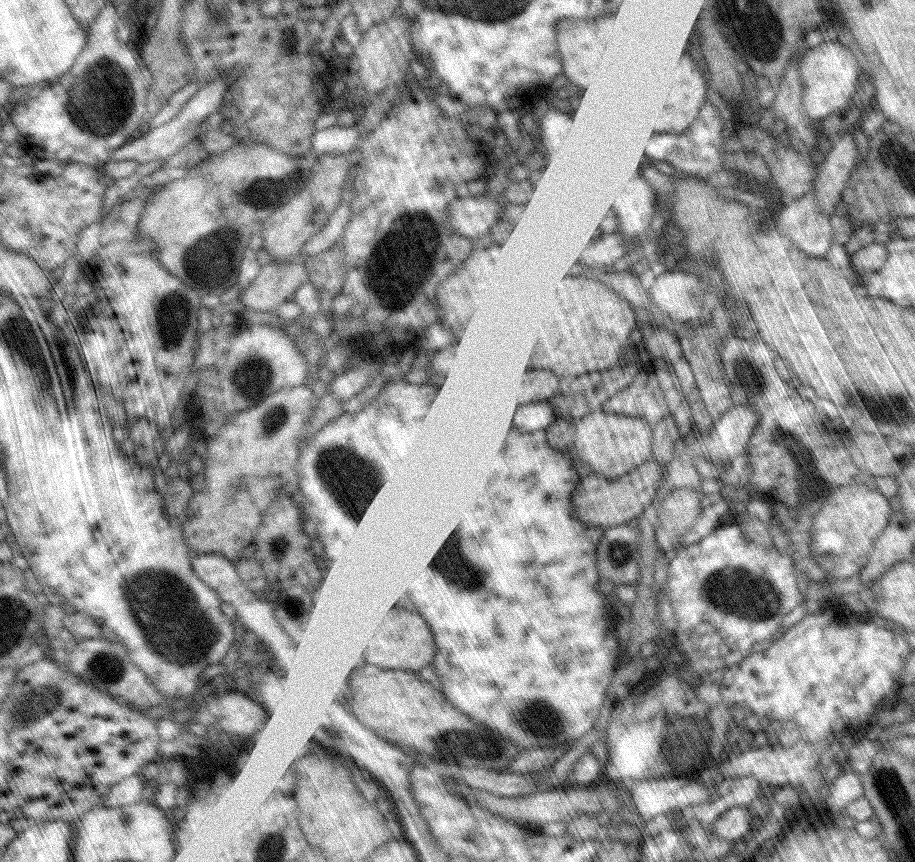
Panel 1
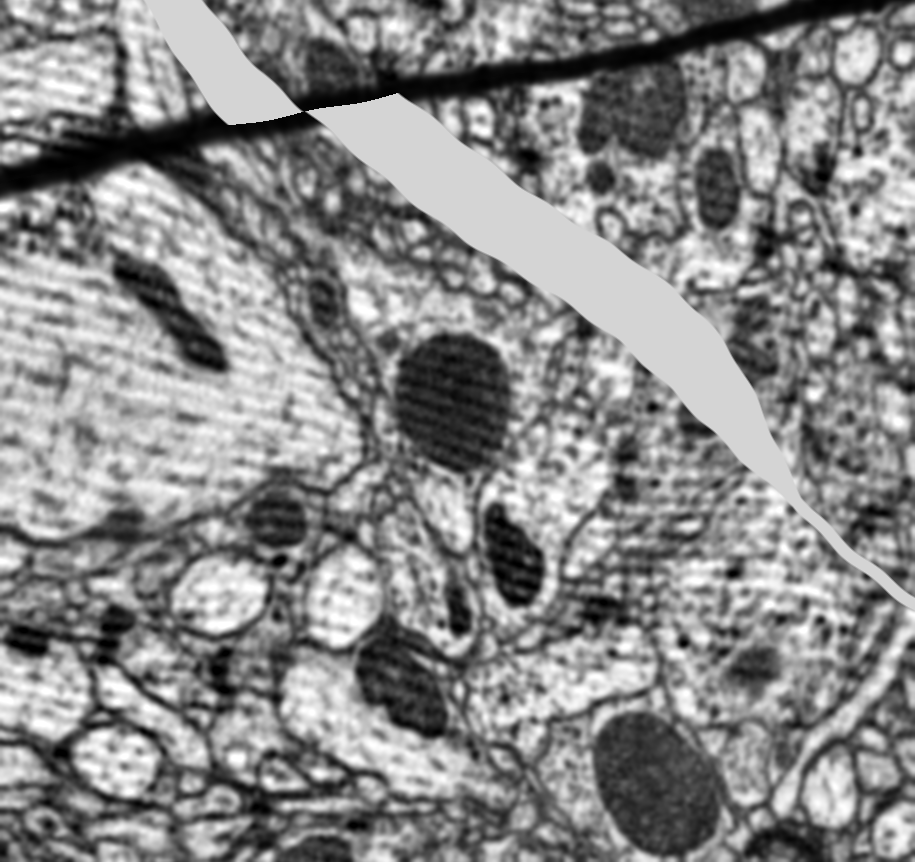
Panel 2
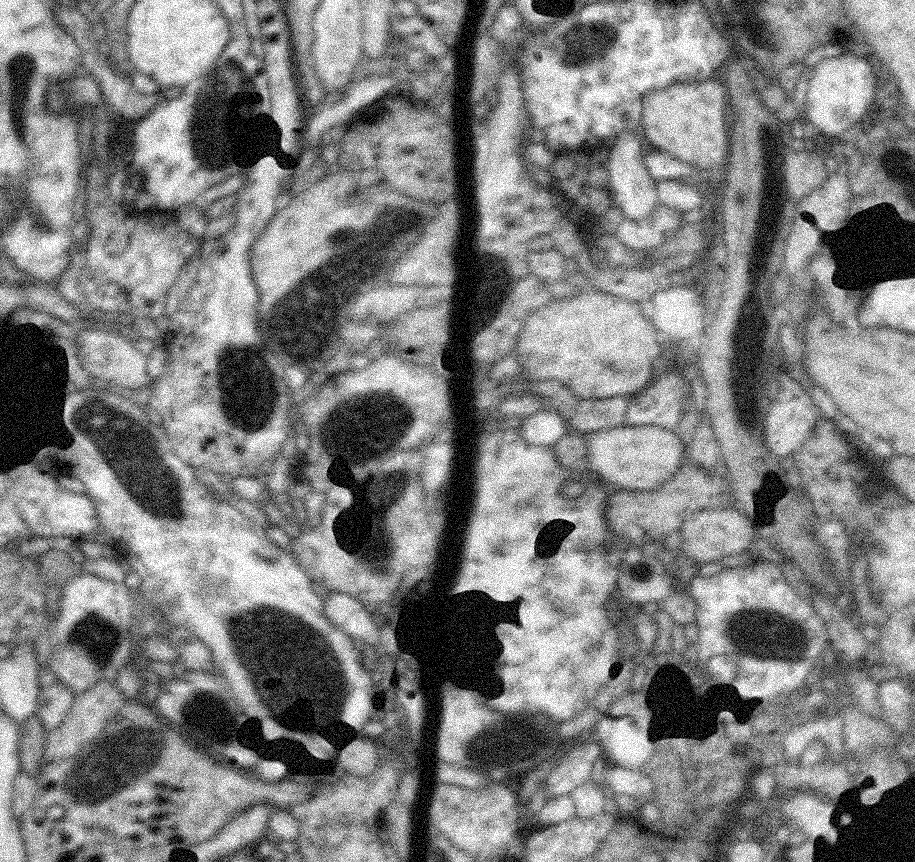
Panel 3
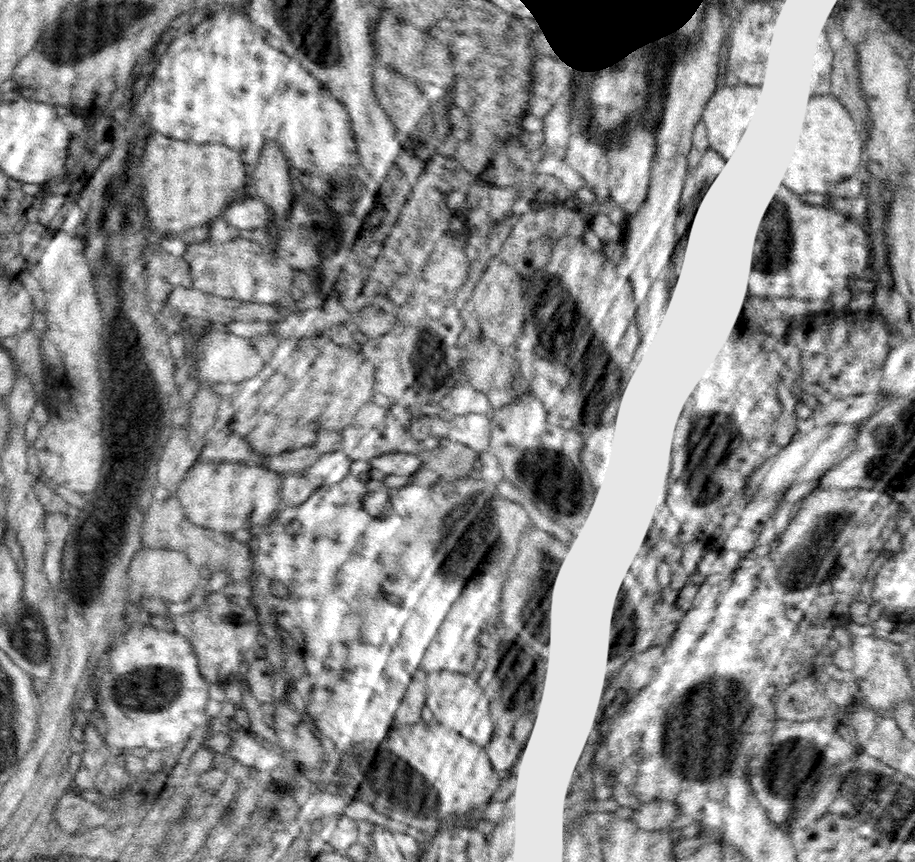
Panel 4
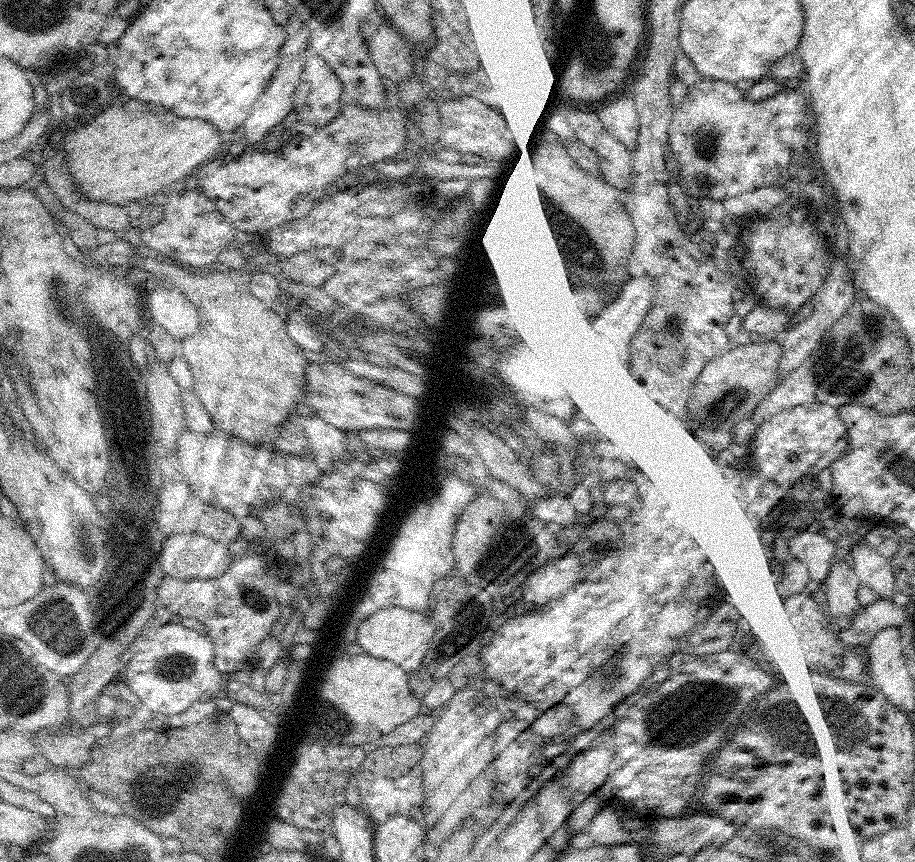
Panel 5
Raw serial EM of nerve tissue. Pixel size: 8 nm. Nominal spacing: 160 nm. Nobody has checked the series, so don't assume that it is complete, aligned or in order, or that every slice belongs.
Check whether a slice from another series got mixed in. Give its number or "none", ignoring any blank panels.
2

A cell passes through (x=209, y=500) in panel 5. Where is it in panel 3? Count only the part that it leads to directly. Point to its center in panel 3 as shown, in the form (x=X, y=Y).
(x=641, y=459)

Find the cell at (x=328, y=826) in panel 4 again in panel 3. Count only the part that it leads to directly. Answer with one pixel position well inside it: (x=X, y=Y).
(x=589, y=801)

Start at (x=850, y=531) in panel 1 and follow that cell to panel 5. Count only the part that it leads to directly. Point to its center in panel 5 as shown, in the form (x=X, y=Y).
(x=0, y=565)

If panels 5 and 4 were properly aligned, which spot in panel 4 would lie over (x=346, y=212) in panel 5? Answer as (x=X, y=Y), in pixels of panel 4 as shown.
(x=389, y=249)

